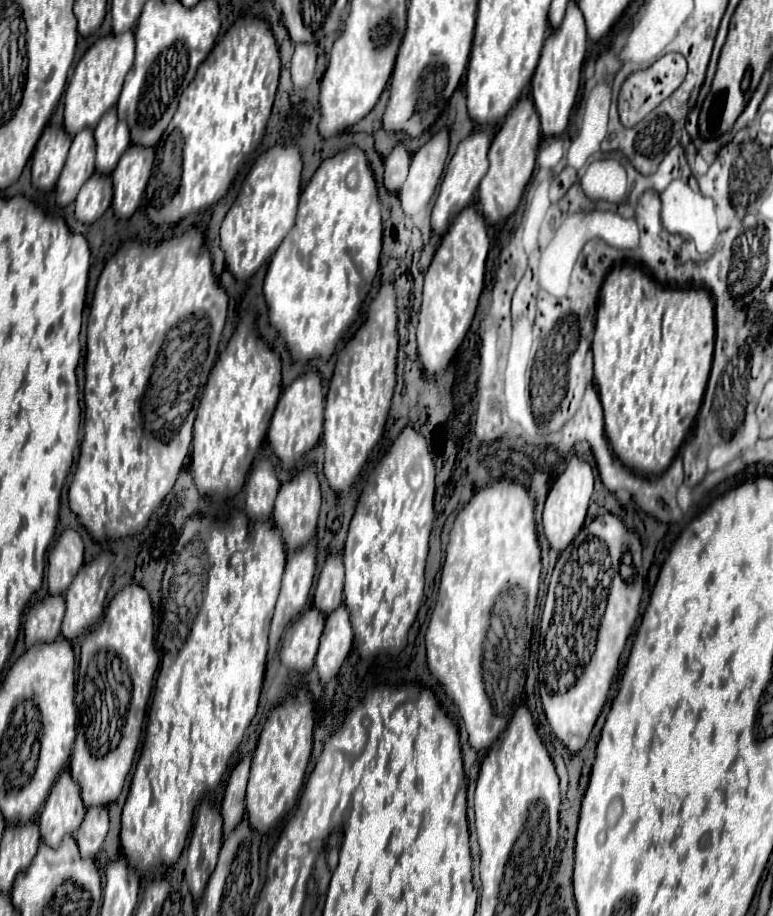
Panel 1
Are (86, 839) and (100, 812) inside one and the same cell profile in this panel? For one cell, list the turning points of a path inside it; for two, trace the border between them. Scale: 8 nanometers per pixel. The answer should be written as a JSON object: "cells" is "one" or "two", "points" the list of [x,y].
{"cells":"one","points":[[96,826]]}

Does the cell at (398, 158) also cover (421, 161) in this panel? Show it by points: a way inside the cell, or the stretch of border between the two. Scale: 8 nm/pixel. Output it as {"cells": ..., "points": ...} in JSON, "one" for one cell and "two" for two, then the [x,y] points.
{"cells":"two","points":[[396,192],[399,192],[399,189],[403,186],[403,183],[405,183],[405,181],[407,180],[412,155]]}

